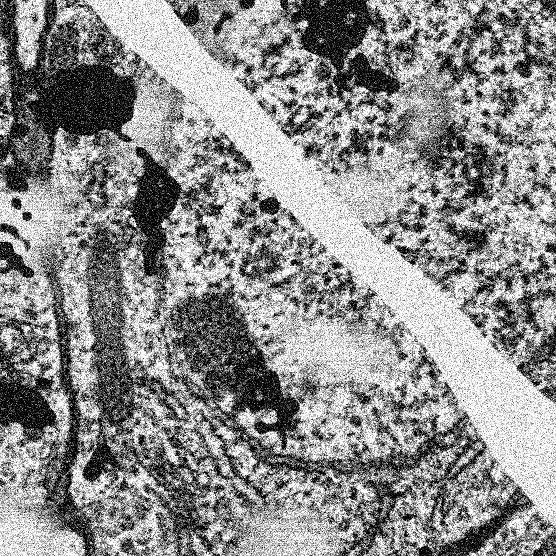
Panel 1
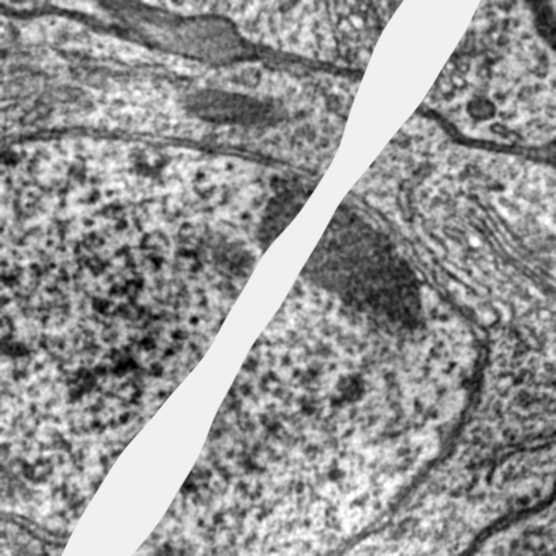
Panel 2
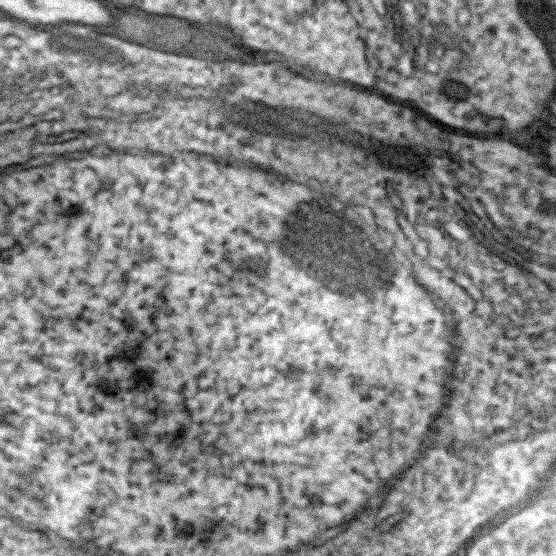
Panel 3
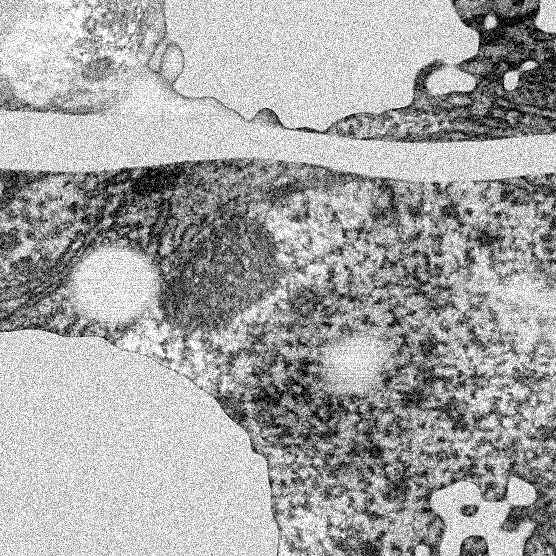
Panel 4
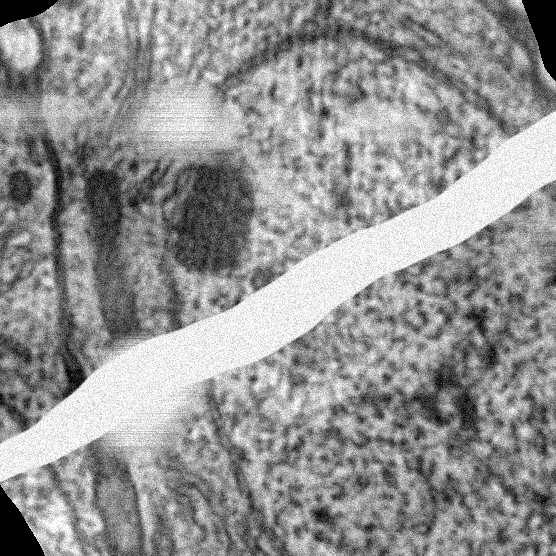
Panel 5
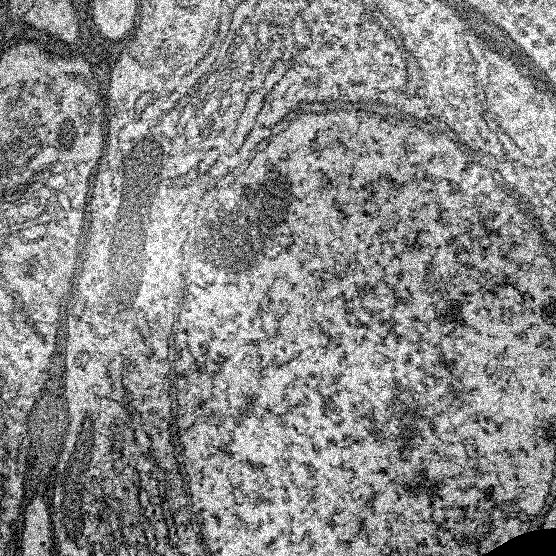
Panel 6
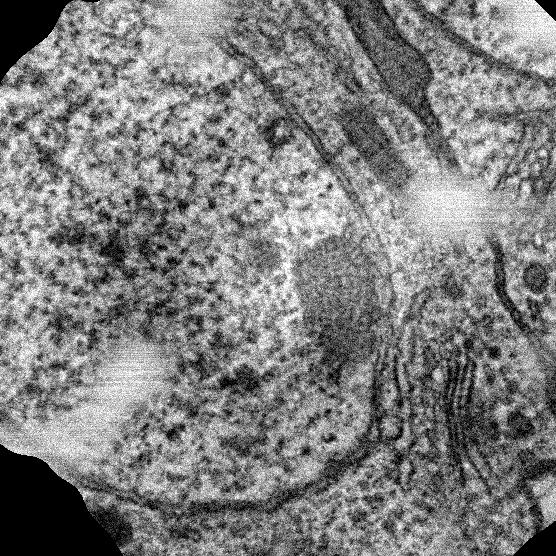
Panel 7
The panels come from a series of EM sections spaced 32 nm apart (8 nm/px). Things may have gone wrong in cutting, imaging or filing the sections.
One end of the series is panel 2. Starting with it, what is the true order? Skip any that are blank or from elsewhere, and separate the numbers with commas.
2, 7, 4, 3, 5, 1, 6

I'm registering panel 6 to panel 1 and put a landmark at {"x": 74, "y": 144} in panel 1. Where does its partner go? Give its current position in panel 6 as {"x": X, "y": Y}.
{"x": 89, "y": 420}

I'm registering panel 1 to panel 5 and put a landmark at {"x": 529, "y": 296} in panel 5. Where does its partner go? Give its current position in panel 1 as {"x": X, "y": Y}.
{"x": 535, "y": 198}

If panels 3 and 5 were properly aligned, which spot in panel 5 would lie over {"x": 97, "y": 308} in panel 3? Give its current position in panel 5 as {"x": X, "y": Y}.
{"x": 403, "y": 457}

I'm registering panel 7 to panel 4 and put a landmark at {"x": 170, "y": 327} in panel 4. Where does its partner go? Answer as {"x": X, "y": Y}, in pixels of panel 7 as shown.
{"x": 343, "y": 366}

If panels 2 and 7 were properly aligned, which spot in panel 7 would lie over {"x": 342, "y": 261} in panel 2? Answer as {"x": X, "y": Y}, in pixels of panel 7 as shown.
{"x": 331, "y": 296}

